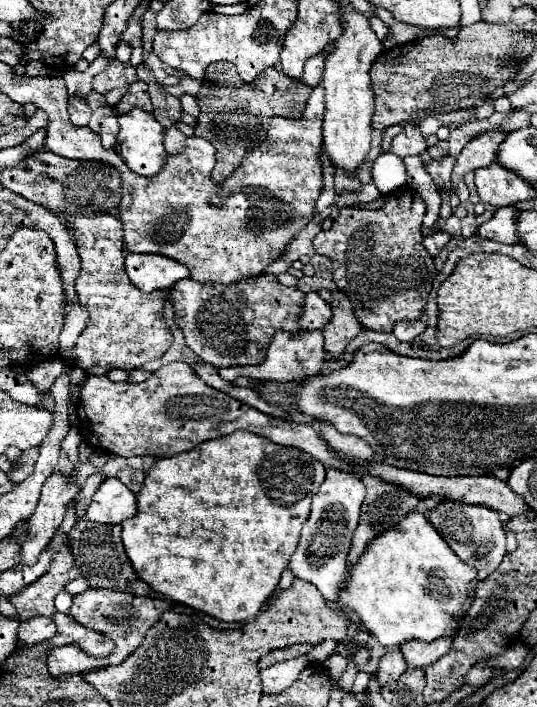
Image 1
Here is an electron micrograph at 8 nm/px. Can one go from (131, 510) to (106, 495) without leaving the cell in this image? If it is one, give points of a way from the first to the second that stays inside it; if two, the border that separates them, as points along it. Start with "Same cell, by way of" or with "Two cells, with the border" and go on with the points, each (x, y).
Same cell, by way of (106, 496)

